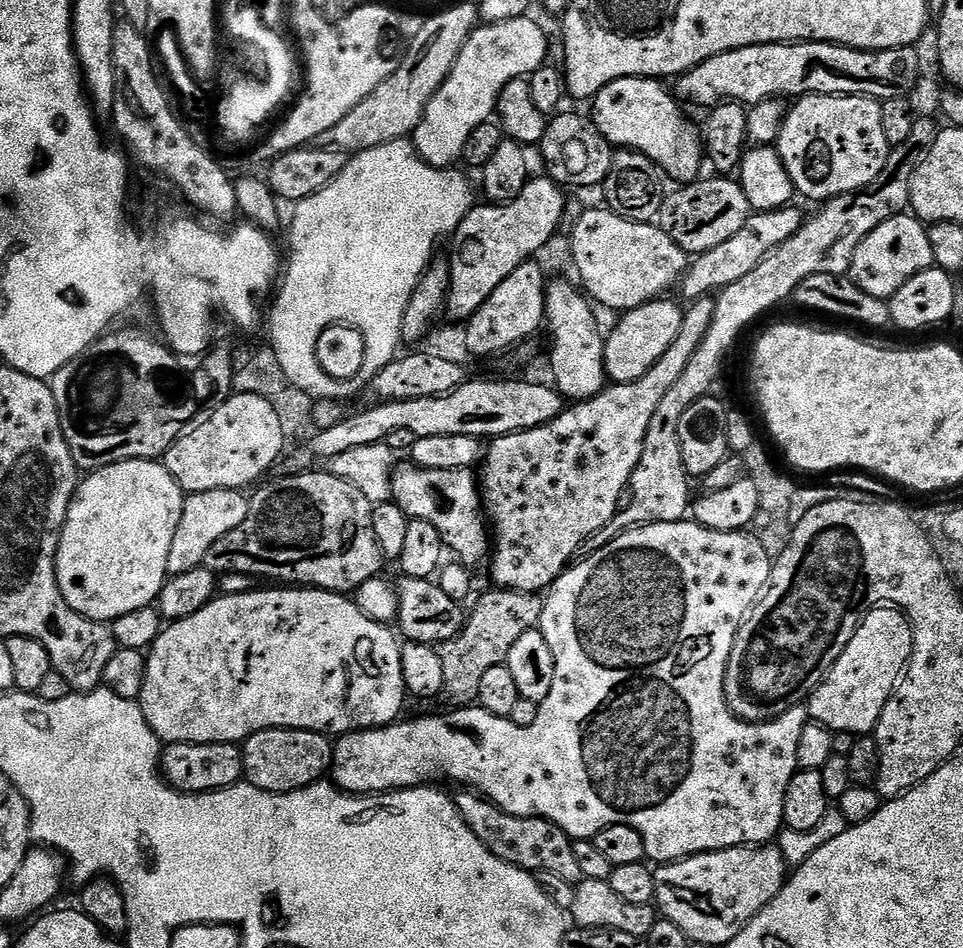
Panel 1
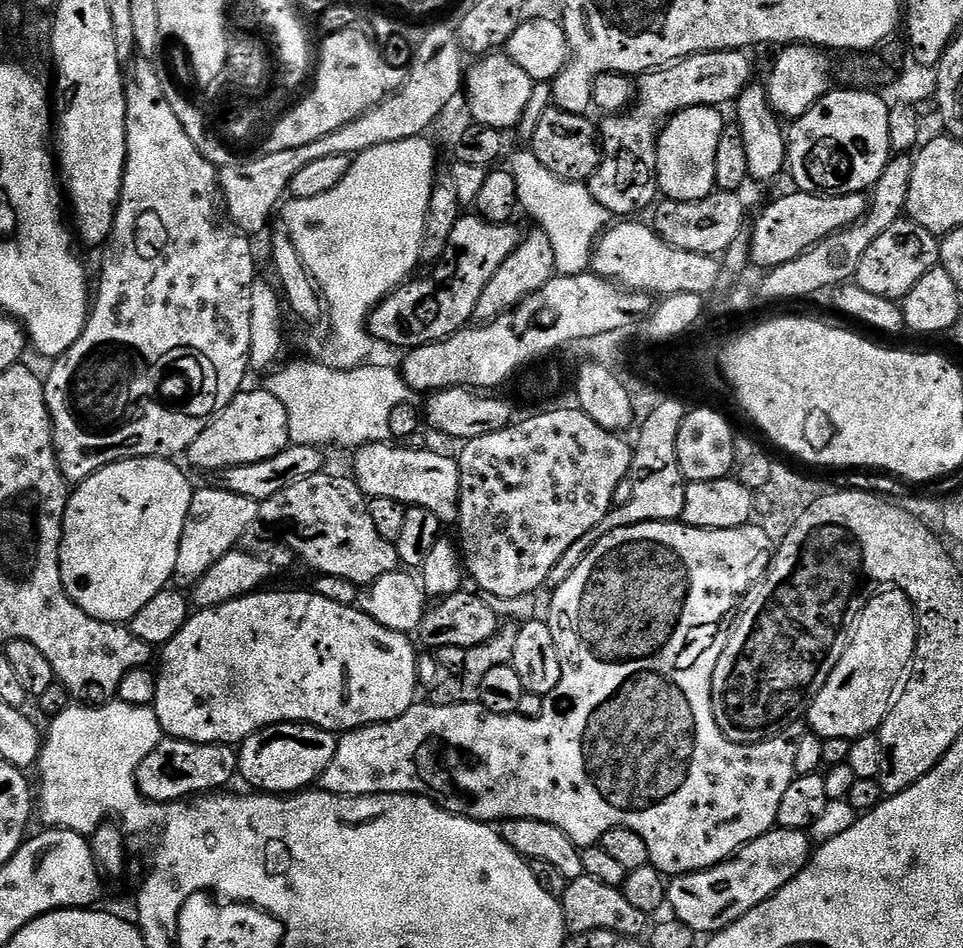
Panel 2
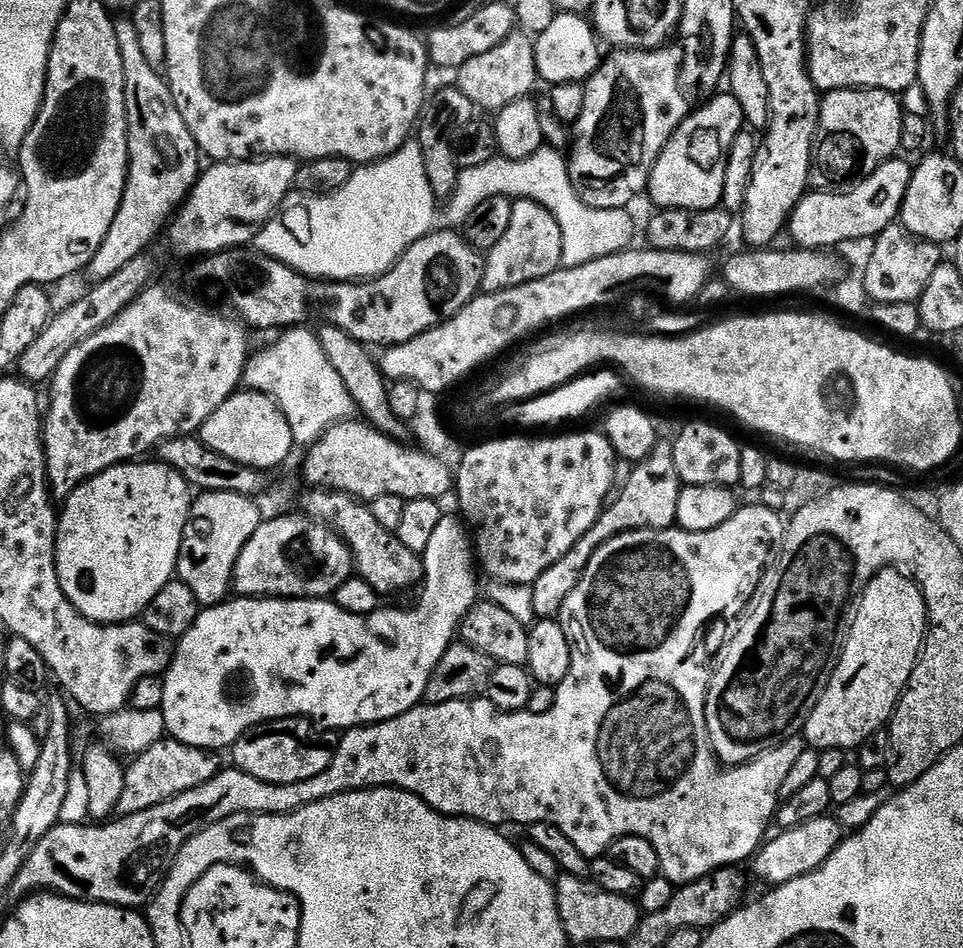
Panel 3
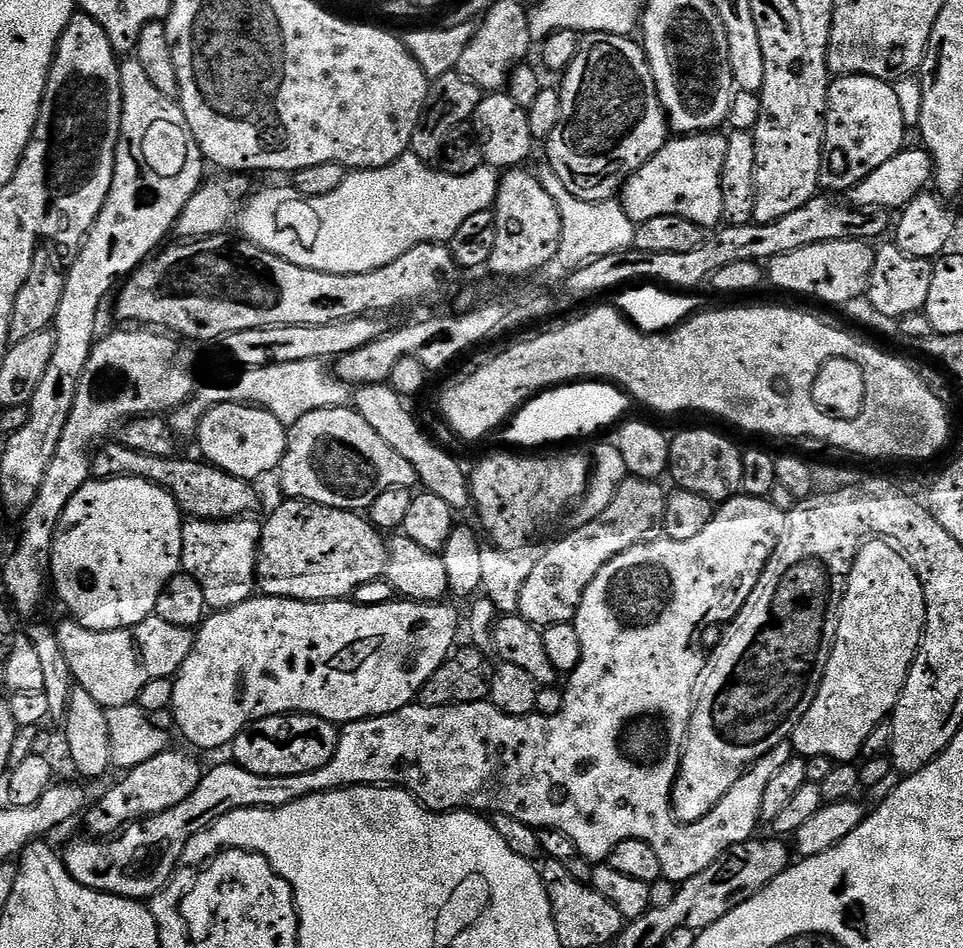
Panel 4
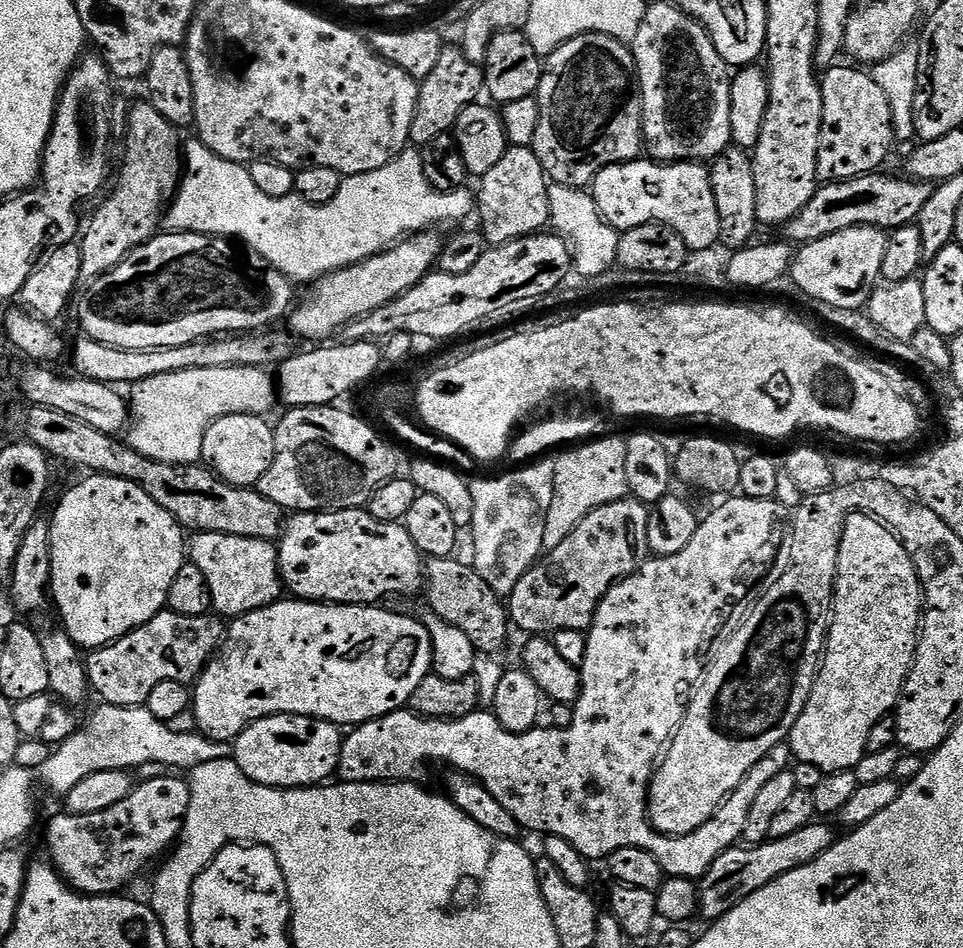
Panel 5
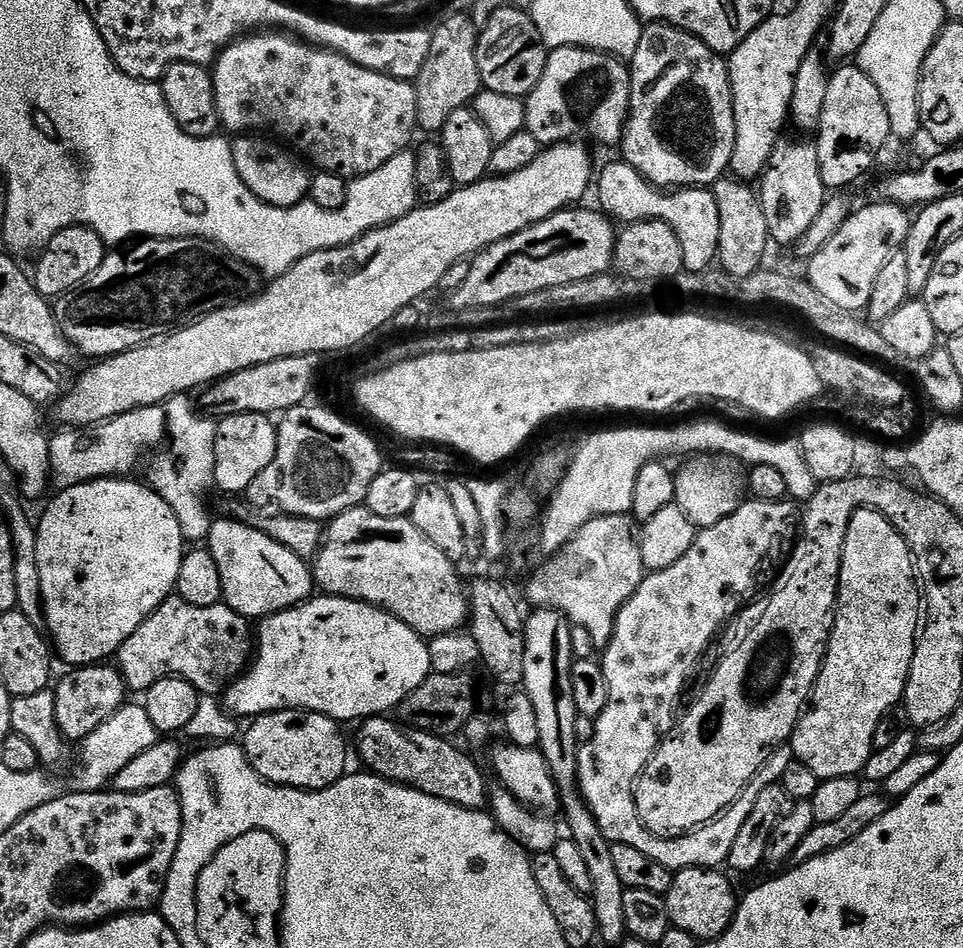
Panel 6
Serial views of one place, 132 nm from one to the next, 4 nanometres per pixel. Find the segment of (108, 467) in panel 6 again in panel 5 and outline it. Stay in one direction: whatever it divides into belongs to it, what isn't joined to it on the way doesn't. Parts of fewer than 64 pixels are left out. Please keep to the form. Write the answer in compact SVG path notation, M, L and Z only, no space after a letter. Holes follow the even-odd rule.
M206 366L146 378L131 389L132 396L130 392L131 424L126 443L138 454L154 458L154 462L200 464L206 430L218 418L230 414L267 417L268 411L278 404L277 385L268 375L263 368Z

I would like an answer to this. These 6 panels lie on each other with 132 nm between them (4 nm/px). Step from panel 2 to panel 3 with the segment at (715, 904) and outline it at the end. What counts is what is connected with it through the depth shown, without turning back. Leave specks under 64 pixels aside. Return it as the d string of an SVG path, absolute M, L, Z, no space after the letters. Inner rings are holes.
M832 814L810 818L810 822L802 822L802 826L786 828L775 834L776 837L773 835L765 839L750 864L753 874L758 879L765 880L768 886L794 882L794 878L802 878L818 870L818 866L822 866L822 862L826 862L826 858L834 854L834 850L846 836L845 829L841 828Z

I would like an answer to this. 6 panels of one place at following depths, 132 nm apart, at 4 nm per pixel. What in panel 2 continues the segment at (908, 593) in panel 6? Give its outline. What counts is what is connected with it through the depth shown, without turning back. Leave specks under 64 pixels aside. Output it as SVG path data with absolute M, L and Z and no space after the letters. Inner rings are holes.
M899 590L877 591L858 617L848 647L845 648L832 673L826 678L826 686L822 686L818 698L814 698L806 717L807 727L823 741L830 738L846 738L854 741L859 736L873 735L888 717L888 710L892 707L894 697L905 679L906 669L916 655L917 635L916 609L912 607L910 598Z

